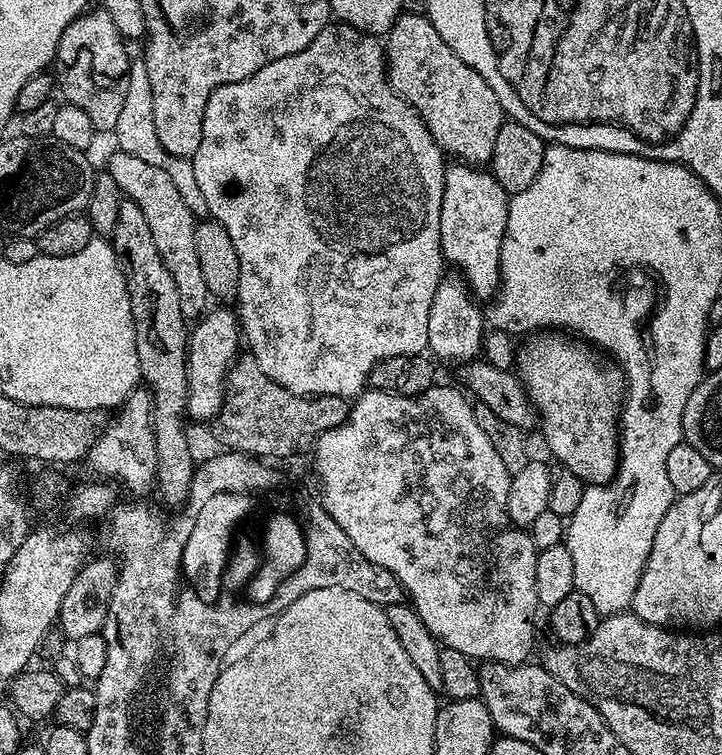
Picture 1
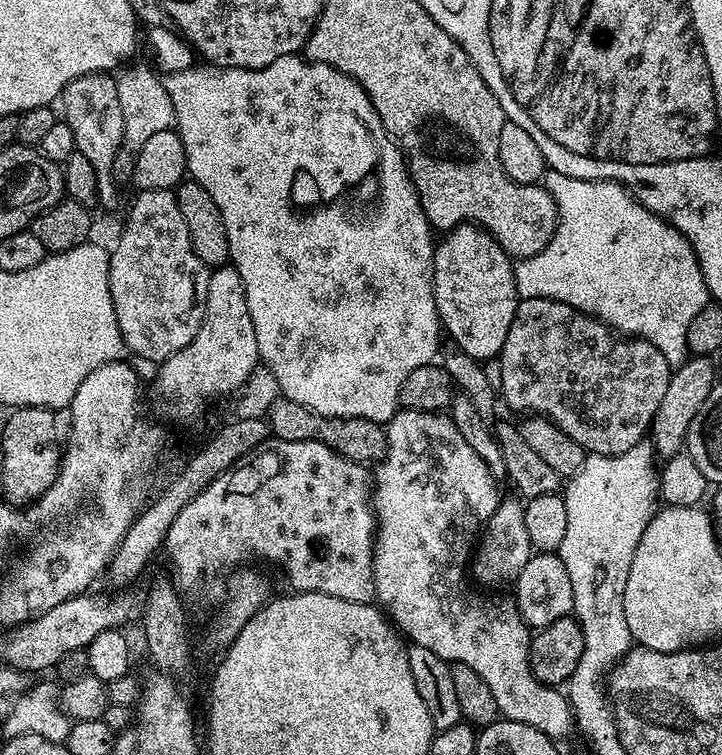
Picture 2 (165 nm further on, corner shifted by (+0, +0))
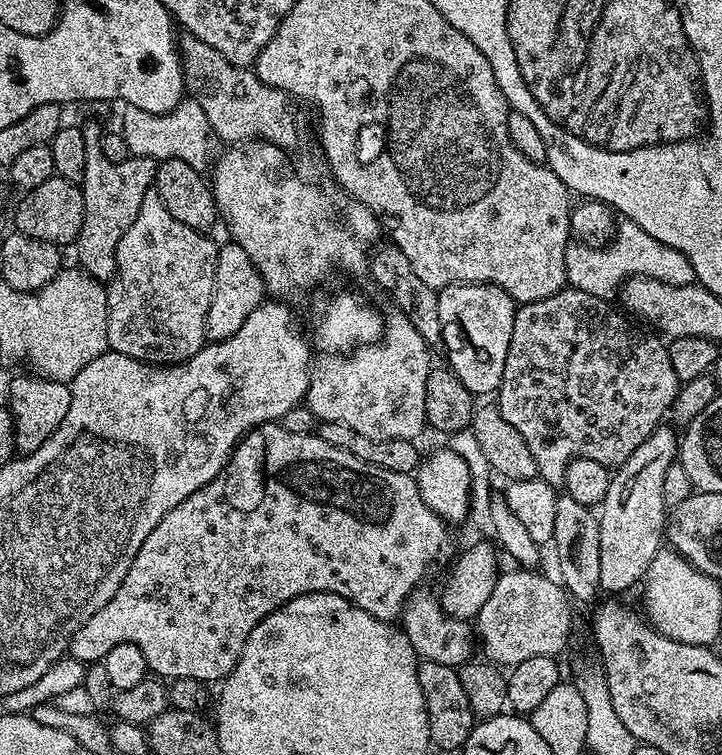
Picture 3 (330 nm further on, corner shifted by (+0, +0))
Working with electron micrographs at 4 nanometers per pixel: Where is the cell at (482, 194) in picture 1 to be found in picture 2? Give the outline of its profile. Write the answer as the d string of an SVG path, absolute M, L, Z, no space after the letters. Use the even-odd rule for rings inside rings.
M460 224L457 228L452 228L450 231L443 233L444 240L435 245L436 253L434 254L434 302L436 309L440 315L440 322L445 333L452 335L451 343L463 350L466 354L470 354L470 358L481 362L495 361L499 357L502 346L506 342L506 334L510 334L510 322L514 322L514 310L518 303L516 295L516 270L514 267L513 257L502 250L502 246L487 230L481 228L479 224Z

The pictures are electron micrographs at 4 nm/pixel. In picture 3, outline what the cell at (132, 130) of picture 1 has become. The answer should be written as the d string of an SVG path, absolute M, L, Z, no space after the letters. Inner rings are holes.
M191 98L181 100L179 108L166 116L150 114L146 110L125 107L124 117L118 124L118 131L126 138L126 146L133 156L149 156L154 161L181 160L194 170L204 172L209 167L214 145L214 133L210 122L206 122L206 114L202 114L202 106Z

